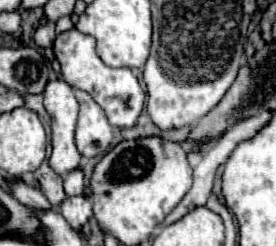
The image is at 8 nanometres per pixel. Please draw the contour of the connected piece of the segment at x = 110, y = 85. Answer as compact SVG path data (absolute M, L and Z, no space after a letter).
M75 28L55 38L53 52L61 64L61 78L73 88L85 90L105 110L105 116L113 128L131 128L137 124L137 118L143 112L145 92L131 68L111 68L103 64L103 60L95 54L95 38L81 34Z

